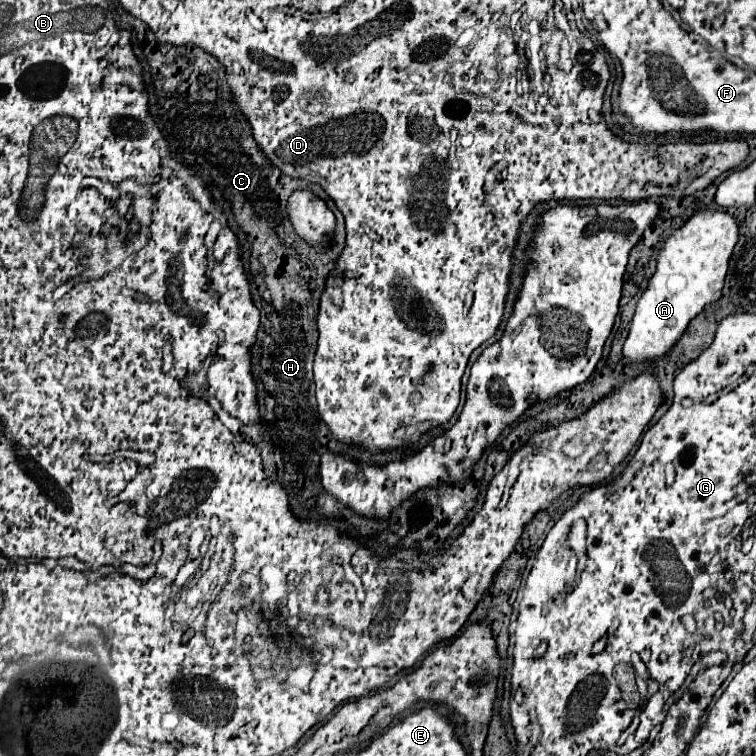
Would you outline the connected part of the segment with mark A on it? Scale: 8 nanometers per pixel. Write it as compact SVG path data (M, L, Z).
M727 211L695 213L681 229L665 239L657 257L657 271L637 303L631 329L623 345L623 357L629 363L657 361L669 355L691 319L721 297L729 257L737 239L739 227Z

